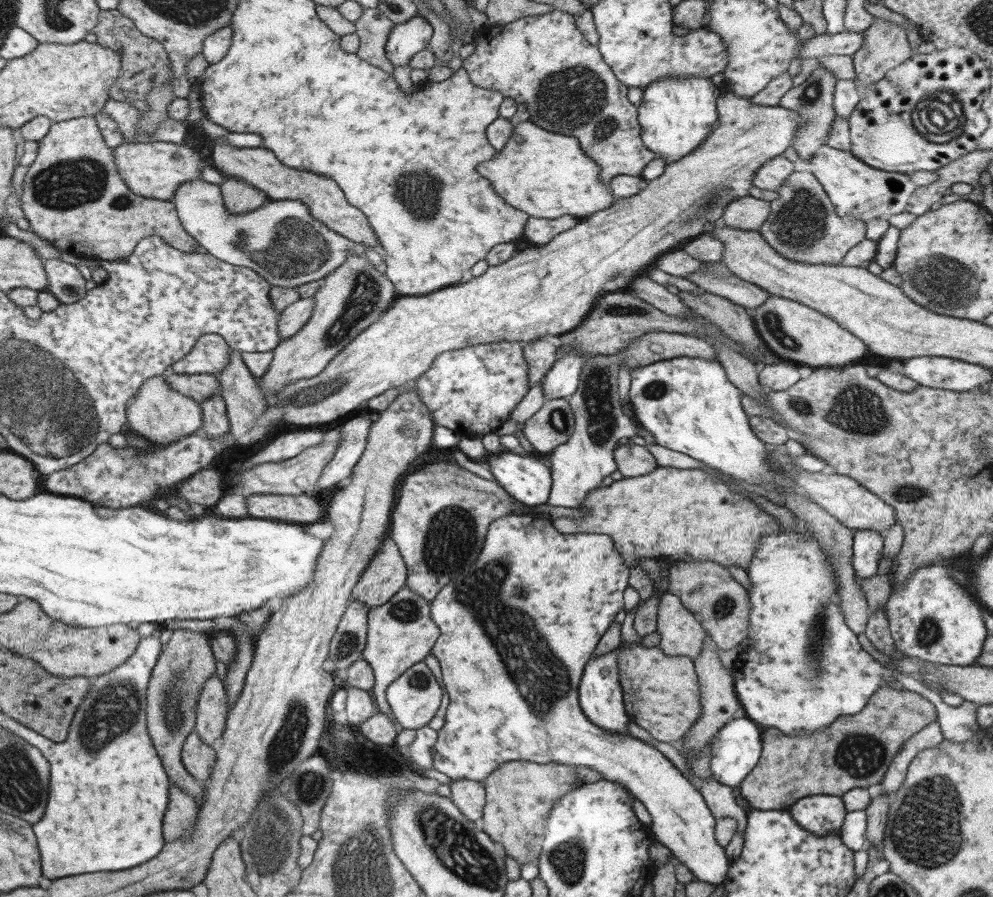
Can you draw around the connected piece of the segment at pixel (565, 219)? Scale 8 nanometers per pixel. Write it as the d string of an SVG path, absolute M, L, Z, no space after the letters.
M569 215L545 220L545 218L529 218L525 222L522 235L532 246L547 244L554 236L575 226L579 219Z

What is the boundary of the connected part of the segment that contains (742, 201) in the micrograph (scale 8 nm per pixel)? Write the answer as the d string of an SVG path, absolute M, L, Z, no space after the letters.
M747 195L735 197L735 200L728 202L720 218L721 224L733 230L758 232L769 213L770 206L767 201Z

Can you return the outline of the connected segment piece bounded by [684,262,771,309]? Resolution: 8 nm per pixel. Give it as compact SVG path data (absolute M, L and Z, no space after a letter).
M720 262L707 263L704 269L685 275L701 291L730 300L744 309L759 306L771 294L754 284L745 282L731 274Z

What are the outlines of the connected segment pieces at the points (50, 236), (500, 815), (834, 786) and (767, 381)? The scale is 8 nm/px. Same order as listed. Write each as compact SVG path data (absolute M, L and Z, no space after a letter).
M77 117L53 122L45 136L37 140L37 144L37 154L22 177L20 207L29 230L55 249L71 253L78 258L122 260L131 254L141 239L155 235L175 250L197 250L198 242L181 226L171 200L143 198L133 194L126 187L116 169L112 149L105 146L94 117Z
M509 761L494 768L482 781L484 788L484 807L482 810L483 826L480 828L488 834L493 842L500 842L504 848L504 854L512 857L517 864L536 860L541 850L543 840L542 828L548 817L548 810L564 794L578 787L581 782L575 776L575 766L567 766L555 762L537 764L527 761Z
M884 684L869 697L867 705L855 716L839 716L823 732L811 736L787 736L776 728L767 727L761 734L758 761L740 782L740 793L751 809L783 811L805 796L827 794L840 797L851 788L873 786L880 782L900 746L912 734L918 733L926 724L935 720L935 708L920 694Z
M779 360L771 364L762 364L758 371L758 383L768 391L779 392L798 382L798 364Z

